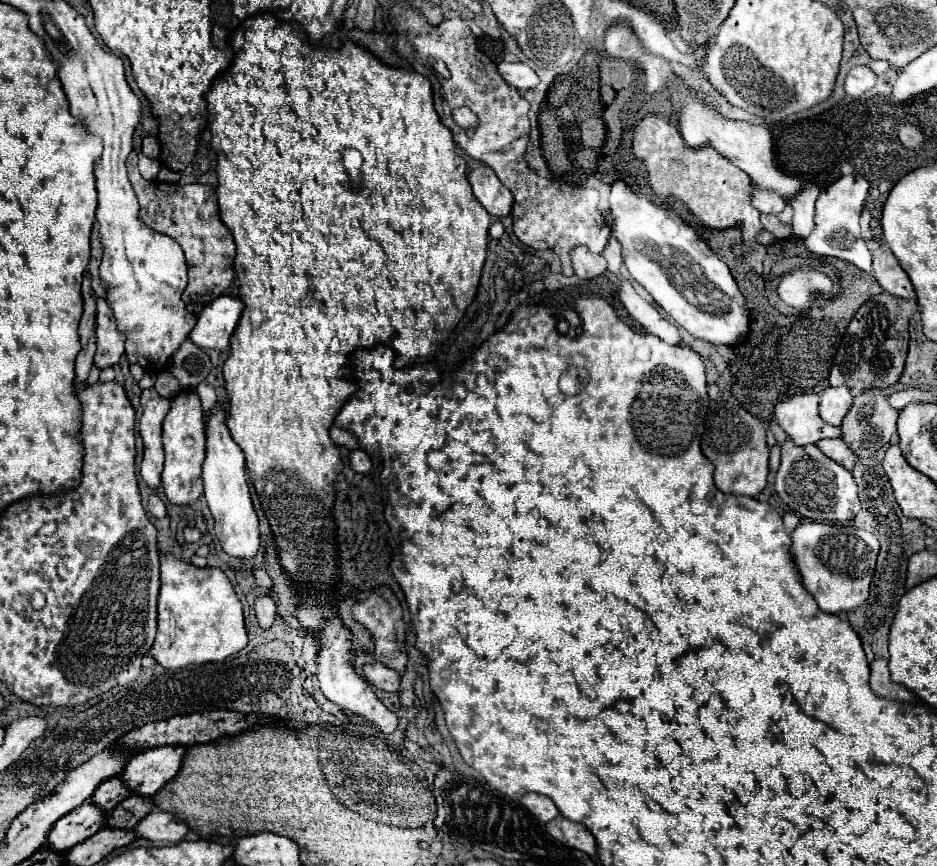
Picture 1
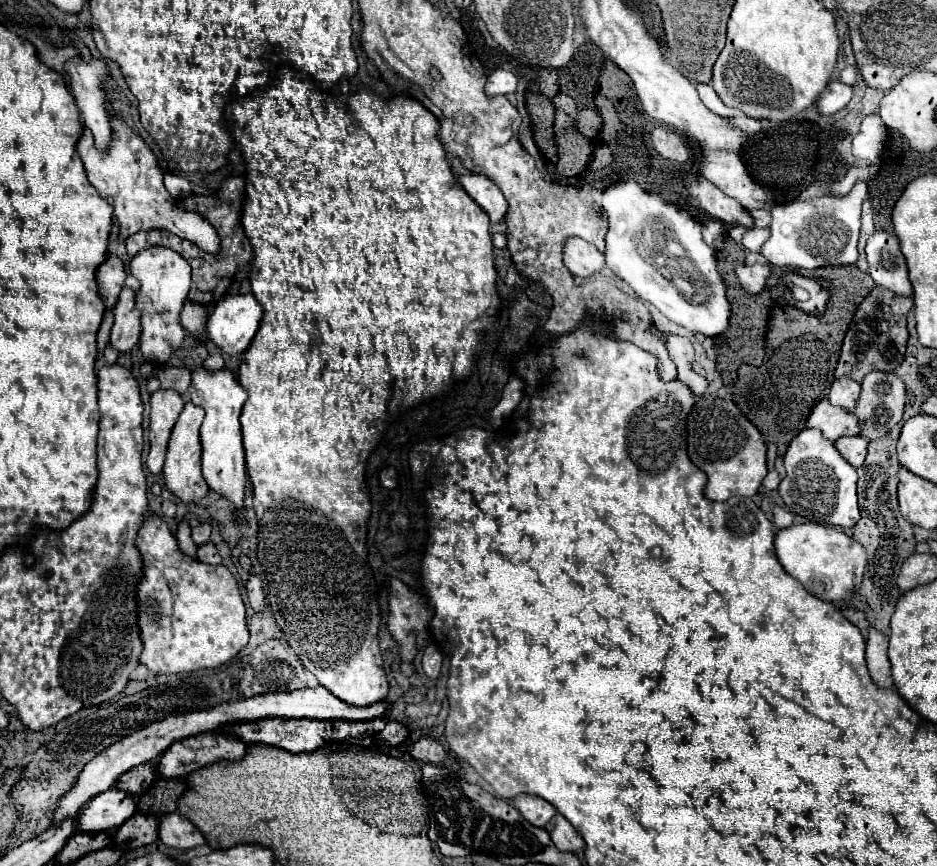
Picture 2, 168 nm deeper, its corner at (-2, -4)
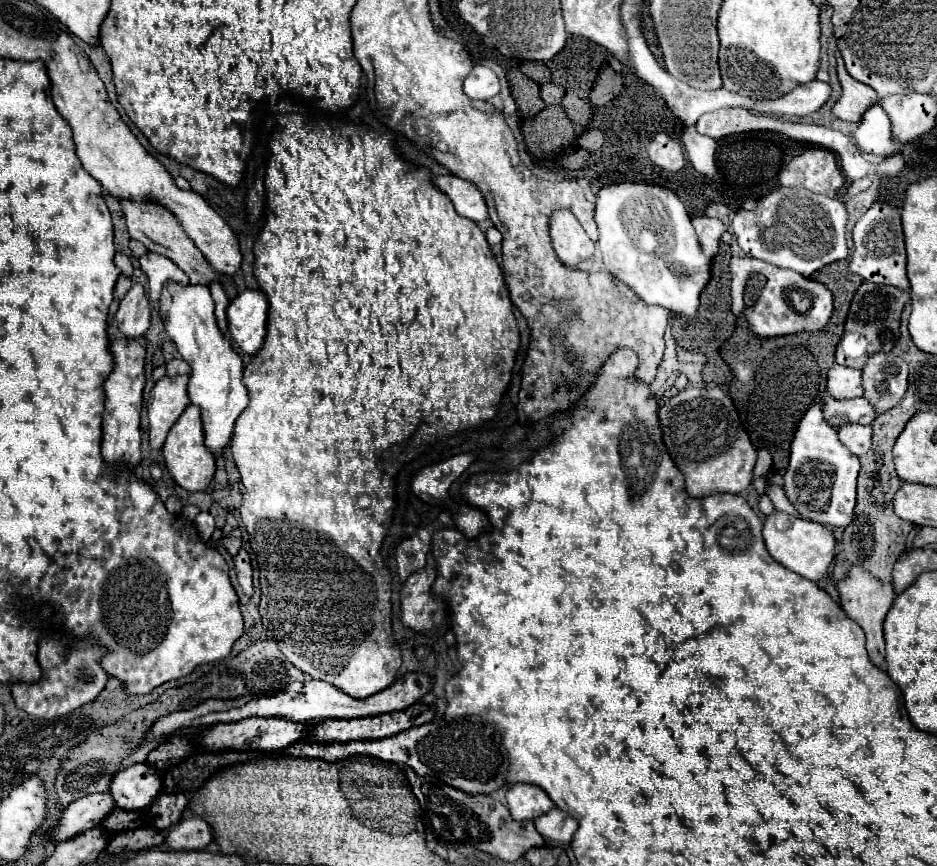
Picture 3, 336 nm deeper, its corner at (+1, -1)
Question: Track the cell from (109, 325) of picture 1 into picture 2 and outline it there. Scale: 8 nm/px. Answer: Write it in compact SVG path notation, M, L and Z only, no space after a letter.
M129 288L121 290L113 314L115 314L115 322L111 328L109 346L119 354L127 354L139 342L139 334L141 334L139 310L135 308L133 302L133 290Z

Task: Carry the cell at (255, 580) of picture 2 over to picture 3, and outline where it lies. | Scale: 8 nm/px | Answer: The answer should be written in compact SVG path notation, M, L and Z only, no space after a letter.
M240 547L240 551L234 557L234 569L236 569L236 577L238 577L240 587L250 597L252 595L252 567L250 567L250 557L244 547Z

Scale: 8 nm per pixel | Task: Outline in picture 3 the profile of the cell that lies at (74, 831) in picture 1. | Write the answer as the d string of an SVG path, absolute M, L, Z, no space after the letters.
M148 761L136 763L116 775L110 791L118 807L142 809L148 807L160 795L162 775Z

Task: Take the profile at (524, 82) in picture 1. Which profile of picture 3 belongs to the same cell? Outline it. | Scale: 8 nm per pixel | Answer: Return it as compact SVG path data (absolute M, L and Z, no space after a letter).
M474 65L468 77L464 79L464 93L470 99L488 101L490 97L498 95L498 91L500 91L500 81L488 67Z

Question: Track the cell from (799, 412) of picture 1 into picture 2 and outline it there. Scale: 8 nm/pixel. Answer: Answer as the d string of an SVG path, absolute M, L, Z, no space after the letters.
M823 398L811 416L807 418L807 428L817 428L823 432L823 438L827 440L837 440L841 436L857 436L859 434L859 424L855 414L835 408L829 404L827 398Z

